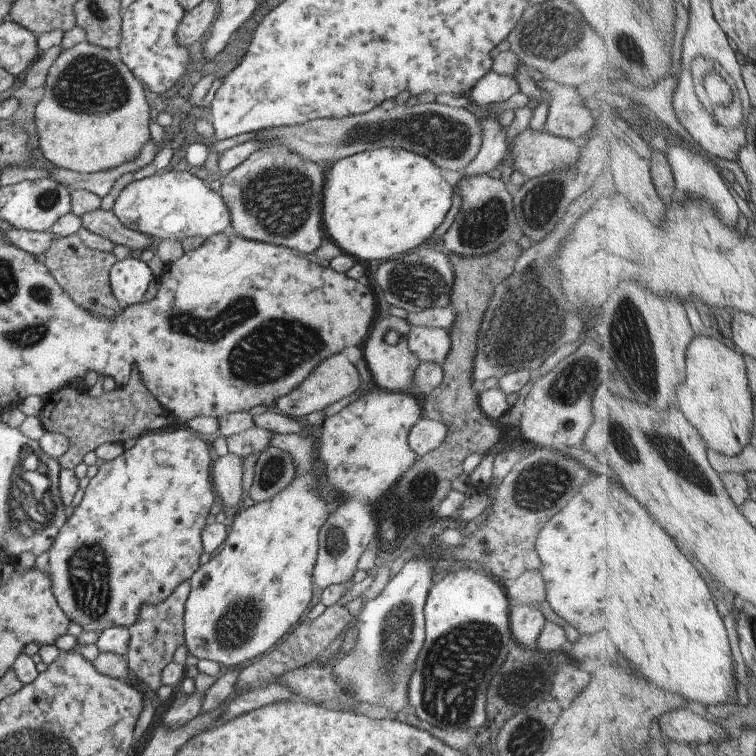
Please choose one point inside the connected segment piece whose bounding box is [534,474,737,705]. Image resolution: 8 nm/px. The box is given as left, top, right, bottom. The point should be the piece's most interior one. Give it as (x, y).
(618, 570)

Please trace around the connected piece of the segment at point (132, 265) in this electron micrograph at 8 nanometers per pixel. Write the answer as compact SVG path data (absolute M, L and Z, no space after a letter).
M125 257L115 261L108 272L111 294L121 307L142 303L147 284L154 279L146 263Z

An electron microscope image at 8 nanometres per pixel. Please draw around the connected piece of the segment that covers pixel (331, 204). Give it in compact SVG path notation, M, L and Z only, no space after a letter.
M394 147L361 151L336 160L325 170L320 202L322 230L333 244L357 262L387 260L427 243L451 206L453 187L441 178L439 167L417 153Z

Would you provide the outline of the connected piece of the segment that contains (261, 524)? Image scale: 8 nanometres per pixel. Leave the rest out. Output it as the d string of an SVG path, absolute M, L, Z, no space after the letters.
M323 411L309 412L305 415L306 428L299 433L280 434L277 433L270 440L270 446L277 449L281 449L283 452L289 453L294 471L290 481L279 491L275 496L261 502L256 502L252 506L246 508L238 508L230 515L227 524L227 536L226 539L221 543L219 552L210 558L203 565L199 566L197 570L188 578L189 592L187 600L184 602L184 613L182 616L183 621L183 634L184 634L184 645L186 646L188 653L195 656L198 659L207 659L217 662L217 664L223 664L223 666L237 666L245 660L251 660L259 654L263 654L267 648L273 646L285 632L287 628L291 628L299 616L303 614L303 610L307 608L311 596L313 596L312 582L312 568L316 561L318 551L318 530L319 527L325 522L325 519L329 516L329 510L327 510L327 502L323 500L323 497L319 495L318 484L320 480L320 469L316 467L317 462L317 438L312 435L311 426L321 426L326 416Z

